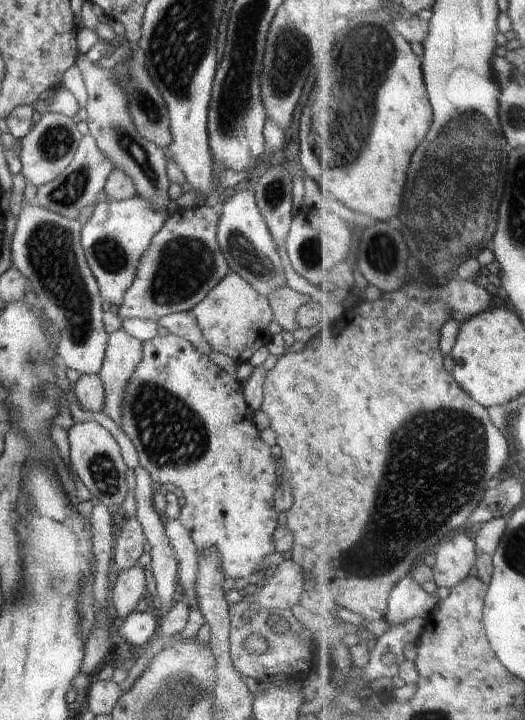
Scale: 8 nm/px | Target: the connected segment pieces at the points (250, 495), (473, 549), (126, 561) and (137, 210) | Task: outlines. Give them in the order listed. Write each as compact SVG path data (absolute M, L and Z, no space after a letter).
M168 334L168 336L157 335L156 338L142 343L142 349L142 360L136 366L136 370L132 372L130 380L124 384L124 396L122 396L122 404L120 404L122 406L122 430L138 451L140 468L148 472L153 483L164 486L173 484L176 488L182 490L186 497L186 504L177 522L184 526L196 549L208 550L208 548L216 548L220 564L222 564L220 568L222 568L226 578L235 579L240 584L252 581L255 579L255 572L260 566L259 563L266 556L276 552L273 535L278 528L277 520L279 516L278 512L276 512L276 506L274 506L274 496L276 495L276 488L279 486L278 480L276 480L278 478L276 472L280 469L280 466L270 456L270 447L261 439L260 427L262 421L259 415L246 405L243 386L234 376L227 374L222 368L214 364L209 356L197 352L196 348L193 348L188 340L172 334Z
M456 534L445 541L436 551L437 560L433 570L435 571L437 586L440 588L445 586L452 590L458 586L458 584L464 583L464 580L470 577L472 568L474 569L474 566L477 567L480 552L480 549L477 547L477 542L472 540L470 536L466 536L466 534Z
M129 519L121 525L120 536L116 538L114 549L114 564L117 570L128 570L138 565L138 559L144 552L147 539L144 537L142 526L136 519Z
M138 195L120 202L107 199L94 206L94 214L81 230L81 244L103 301L120 307L126 290L134 283L140 258L167 218L166 212L156 210Z

